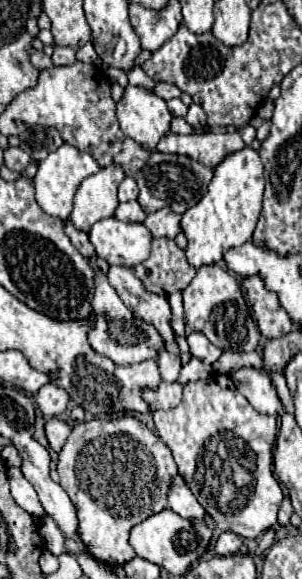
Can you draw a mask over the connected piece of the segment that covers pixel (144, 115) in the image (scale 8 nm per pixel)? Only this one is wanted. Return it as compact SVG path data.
M127 85L123 99L117 103L117 119L127 137L153 151L157 141L169 133L173 117L165 99L149 89Z

